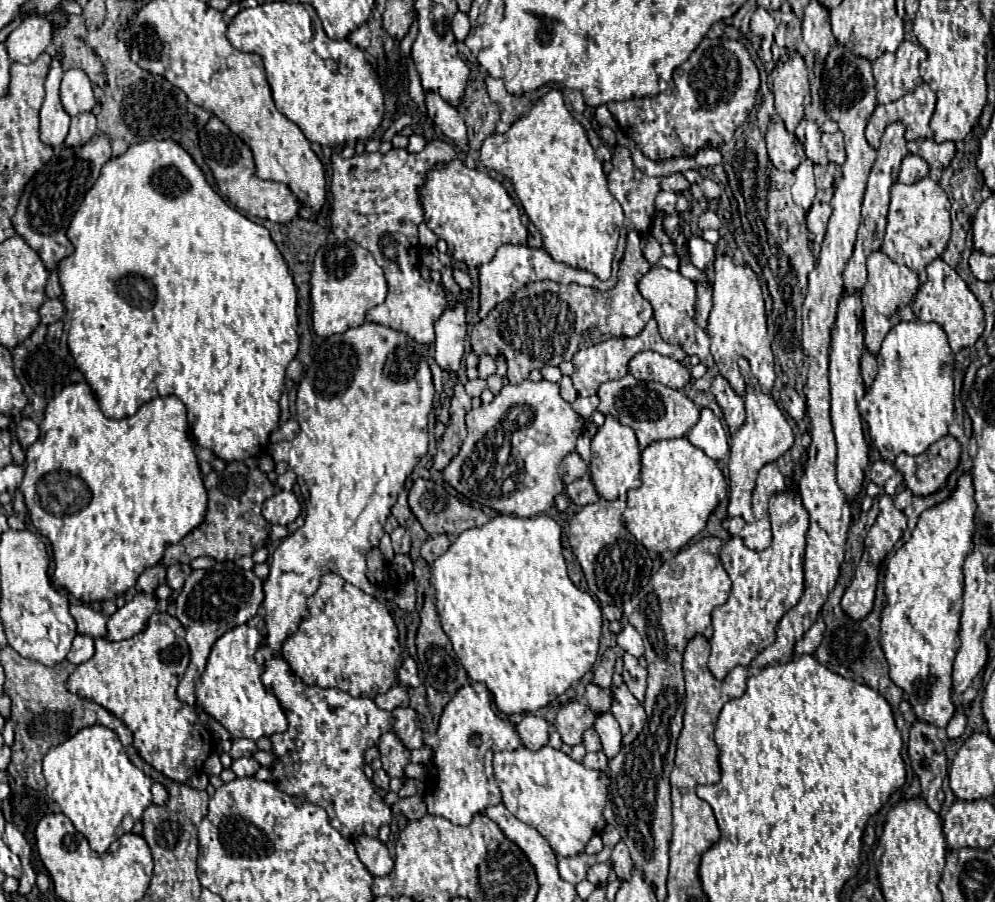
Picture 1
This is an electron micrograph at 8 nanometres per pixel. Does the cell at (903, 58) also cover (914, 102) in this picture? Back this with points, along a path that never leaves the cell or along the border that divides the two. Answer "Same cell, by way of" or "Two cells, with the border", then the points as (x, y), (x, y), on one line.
Two cells, with the border (877, 104), (893, 103), (894, 101), (900, 99), (900, 97), (903, 97), (908, 93), (913, 93), (916, 90), (916, 87), (922, 82)

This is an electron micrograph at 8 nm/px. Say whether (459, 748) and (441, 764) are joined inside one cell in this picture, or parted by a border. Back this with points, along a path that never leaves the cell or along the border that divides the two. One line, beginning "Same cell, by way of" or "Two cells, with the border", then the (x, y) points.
Same cell, by way of (450, 756)

